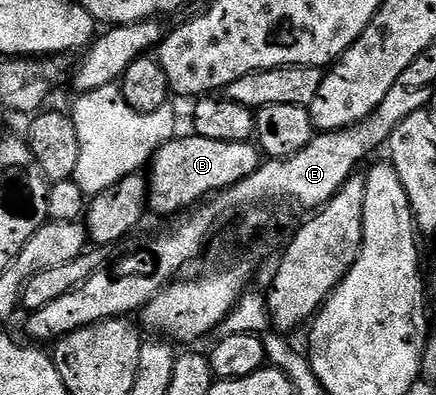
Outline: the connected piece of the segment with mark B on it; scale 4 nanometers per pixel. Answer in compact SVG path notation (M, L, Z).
M177 136L160 147L150 163L152 178L148 182L148 206L160 214L179 215L195 207L204 200L199 198L204 198L215 190L224 192L237 186L239 182L249 178L260 165L262 151L259 145L252 142L223 142L195 136Z

